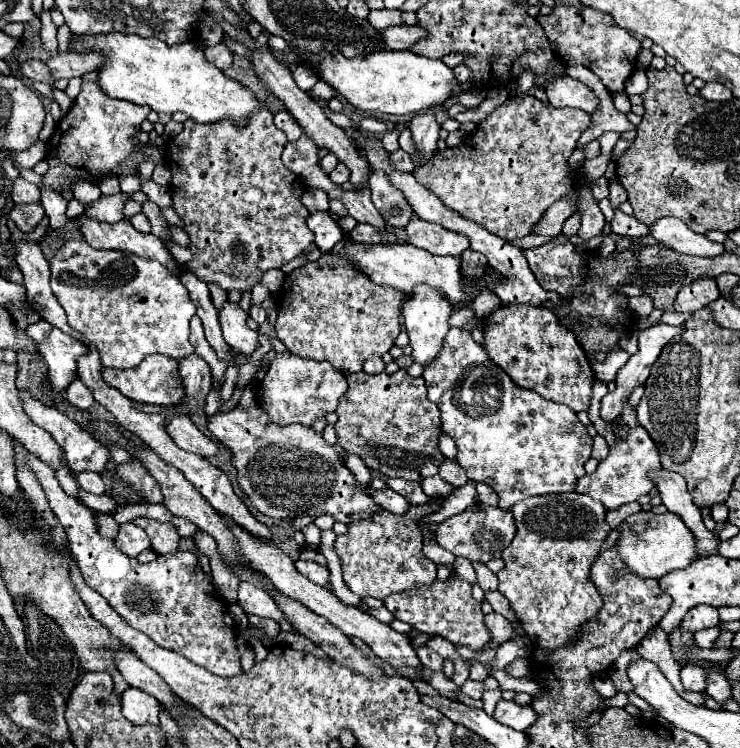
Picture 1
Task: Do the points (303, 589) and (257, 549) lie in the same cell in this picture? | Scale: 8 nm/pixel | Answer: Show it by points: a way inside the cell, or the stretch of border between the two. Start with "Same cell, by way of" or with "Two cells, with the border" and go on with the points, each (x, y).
Same cell, by way of (275, 573)

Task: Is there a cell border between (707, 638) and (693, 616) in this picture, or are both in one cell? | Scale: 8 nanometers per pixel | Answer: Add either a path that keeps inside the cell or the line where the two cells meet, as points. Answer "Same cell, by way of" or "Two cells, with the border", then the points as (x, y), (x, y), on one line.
Two cells, with the border (694, 634), (704, 629), (719, 626)

